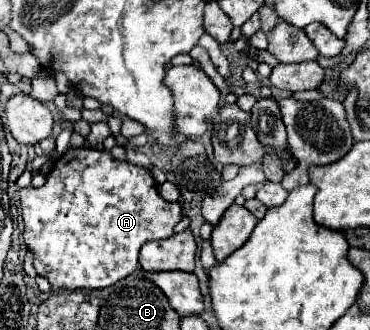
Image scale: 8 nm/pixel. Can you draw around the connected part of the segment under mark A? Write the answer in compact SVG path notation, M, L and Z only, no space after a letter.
M81 147L81 149L69 149L67 153L63 153L55 163L53 163L53 169L51 173L47 175L47 181L43 187L35 189L35 187L27 187L27 189L21 189L19 191L19 201L21 201L21 215L23 215L23 241L25 245L35 253L35 271L37 275L45 277L49 283L51 283L51 289L53 291L59 291L59 289L105 289L105 287L111 287L115 285L117 281L125 279L127 275L131 275L137 267L139 267L139 249L143 243L147 241L155 241L155 239L167 239L173 235L173 227L181 221L181 205L179 203L169 203L165 201L159 191L157 191L157 183L155 183L155 177L149 169L145 167L137 167L129 161L117 161L111 157L109 151L99 151L99 149L87 149L87 147Z

